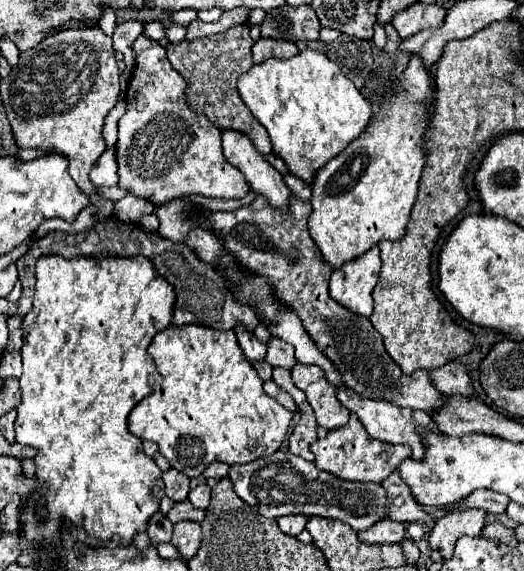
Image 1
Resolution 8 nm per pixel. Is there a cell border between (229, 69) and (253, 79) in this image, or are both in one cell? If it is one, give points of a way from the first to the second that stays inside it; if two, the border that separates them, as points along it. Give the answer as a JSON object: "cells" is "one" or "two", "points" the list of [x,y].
{"cells":"two","points":[[253,63],[253,66],[239,77],[237,89],[240,98],[248,105],[252,116],[268,131],[273,152]]}

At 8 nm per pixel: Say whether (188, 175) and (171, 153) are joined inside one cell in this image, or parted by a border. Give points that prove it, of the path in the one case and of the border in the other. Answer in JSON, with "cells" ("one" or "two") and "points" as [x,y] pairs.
{"cells":"one","points":[[176,167]]}

